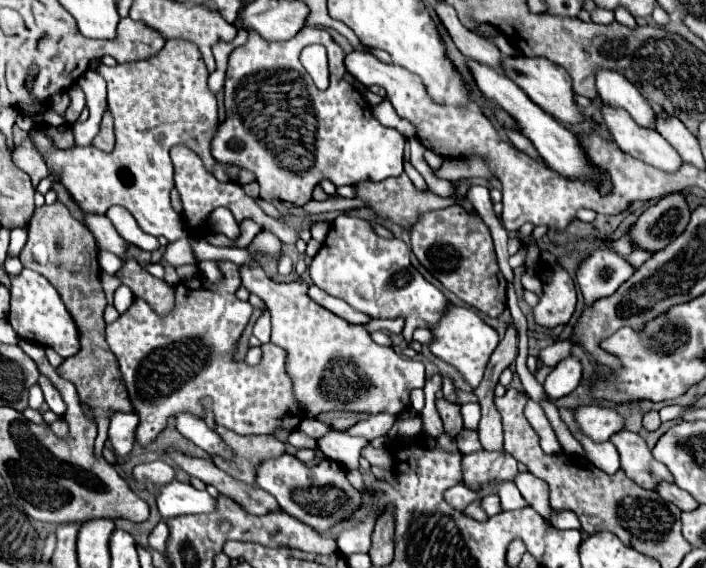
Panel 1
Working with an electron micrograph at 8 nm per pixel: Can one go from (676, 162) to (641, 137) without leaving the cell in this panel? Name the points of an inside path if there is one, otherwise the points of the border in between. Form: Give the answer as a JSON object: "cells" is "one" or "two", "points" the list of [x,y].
{"cells":"one","points":[[656,156]]}

